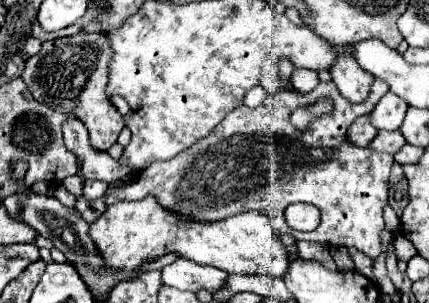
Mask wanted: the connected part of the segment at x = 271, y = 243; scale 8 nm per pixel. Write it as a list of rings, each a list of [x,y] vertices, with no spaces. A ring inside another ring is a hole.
[[[147,196],[135,202],[117,202],[107,206],[105,214],[89,226],[89,238],[105,258],[107,270],[113,272],[135,270],[141,262],[169,252],[177,252],[197,264],[221,268],[229,274],[265,274],[281,278],[289,268],[289,252],[273,234],[267,216],[255,210],[235,214],[215,224],[195,224],[167,212],[153,196]]]

